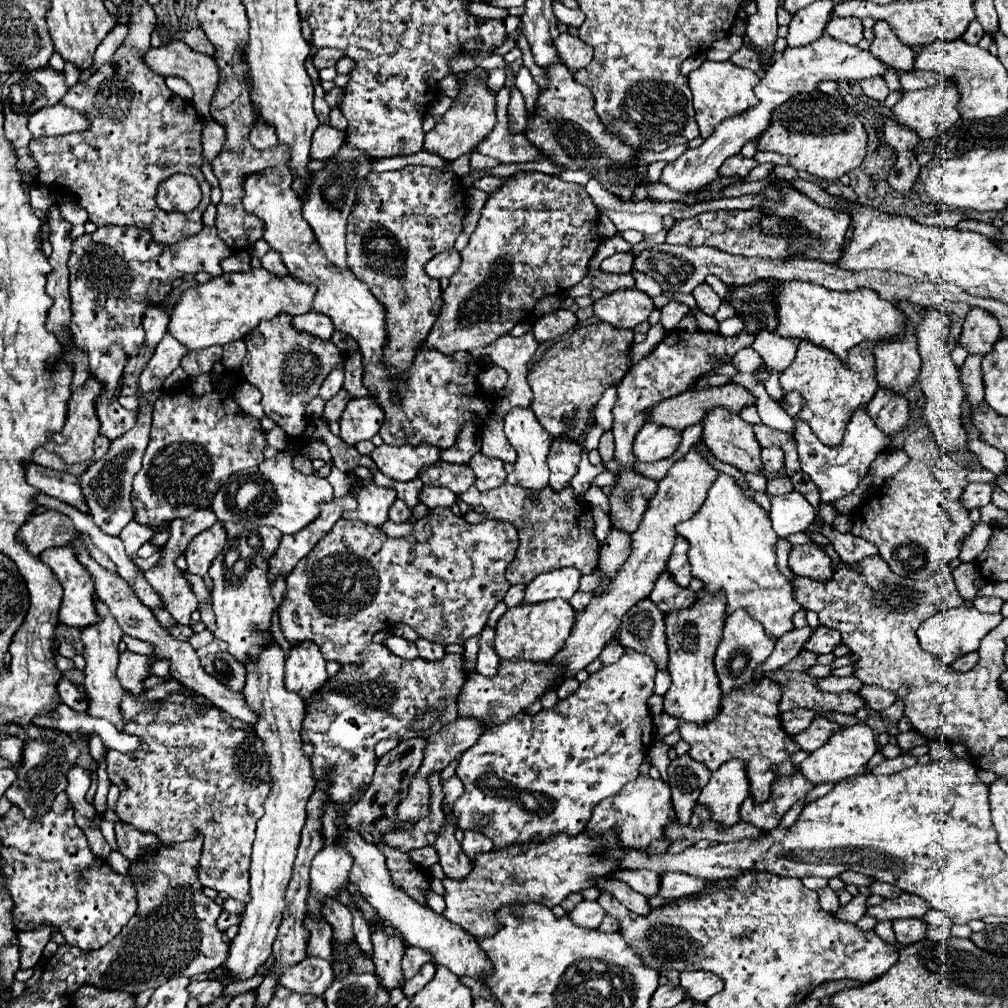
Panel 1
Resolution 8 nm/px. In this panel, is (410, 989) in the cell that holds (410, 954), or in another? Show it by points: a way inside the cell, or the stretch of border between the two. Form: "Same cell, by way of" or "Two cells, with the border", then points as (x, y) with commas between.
Two cells, with the border (403, 983), (407, 983), (407, 980), (415, 976), (423, 967), (423, 964), (432, 962)

